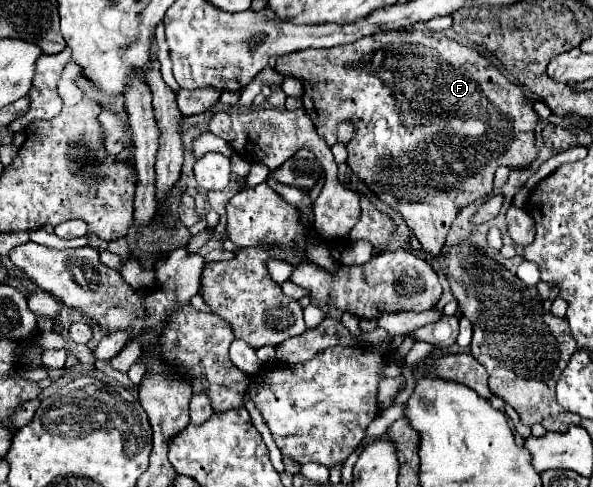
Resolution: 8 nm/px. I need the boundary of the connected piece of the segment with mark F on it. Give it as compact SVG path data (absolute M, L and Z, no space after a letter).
M381 30L377 34L365 36L353 44L343 44L343 46L335 46L335 48L323 48L323 50L299 50L293 54L283 54L279 56L275 70L279 70L281 74L287 76L295 76L297 80L303 82L305 86L305 94L303 94L303 108L309 114L309 118L315 124L315 130L319 136L325 138L325 142L329 146L333 146L337 142L337 128L343 122L353 124L355 128L355 136L351 138L351 142L347 142L347 164L349 168L359 176L359 180L363 180L369 190L373 194L377 194L383 202L387 202L389 206L397 208L403 218L407 220L407 224L413 228L417 240L423 244L423 250L427 250L429 254L439 254L443 244L445 244L445 236L449 226L455 220L455 212L467 204L471 204L473 200L477 200L479 196L485 196L493 190L493 176L495 170L499 166L527 166L535 156L537 156L537 148L533 144L533 134L535 134L535 126L539 116L533 112L531 108L531 100L525 98L521 86L517 86L515 82L511 82L509 78L505 78L487 58L483 58L475 48L459 44L451 38L447 38L441 32L409 32L409 30Z

